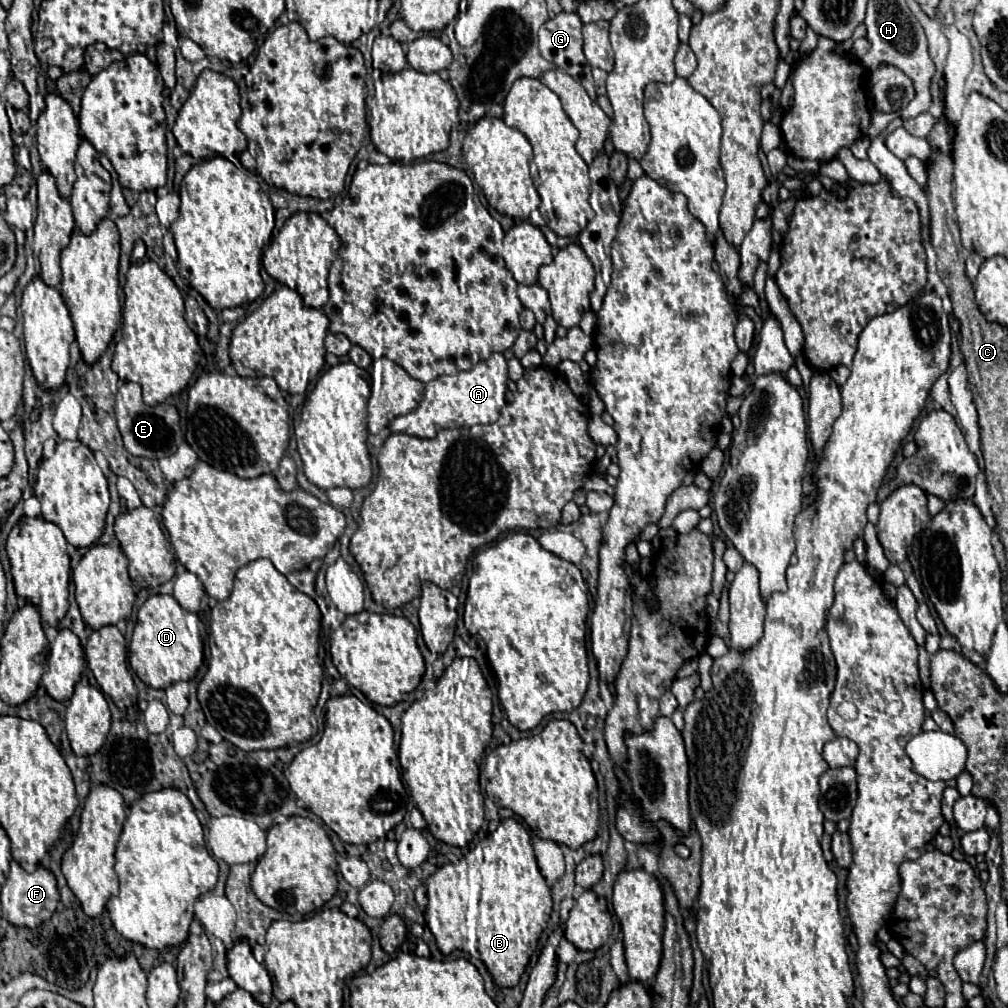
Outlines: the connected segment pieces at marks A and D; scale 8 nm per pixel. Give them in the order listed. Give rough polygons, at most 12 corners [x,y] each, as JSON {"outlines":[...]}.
{"outlines":[[[501,353],[425,385],[417,409],[393,433],[497,421],[505,405]],[[173,595],[141,605],[129,663],[155,689],[203,663],[199,617]]]}

